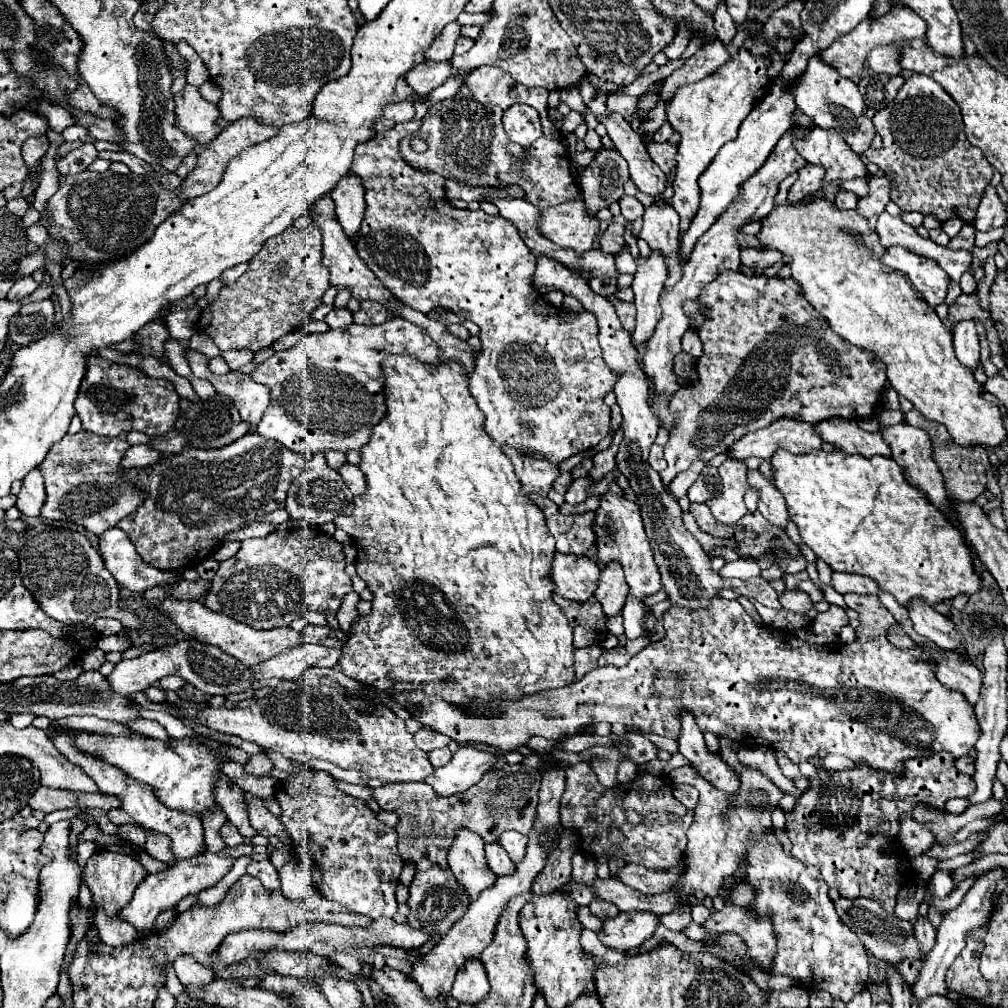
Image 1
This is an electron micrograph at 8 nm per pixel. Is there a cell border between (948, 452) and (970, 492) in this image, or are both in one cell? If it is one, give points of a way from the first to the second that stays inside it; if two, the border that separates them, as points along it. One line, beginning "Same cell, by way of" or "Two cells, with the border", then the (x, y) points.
Same cell, by way of (966, 486)

